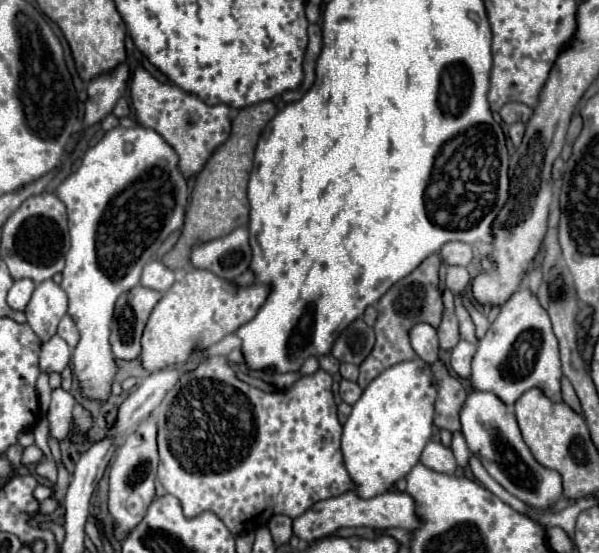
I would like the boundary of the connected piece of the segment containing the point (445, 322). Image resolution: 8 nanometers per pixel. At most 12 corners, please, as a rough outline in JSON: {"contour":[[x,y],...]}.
{"contour":[[442,294],[444,312],[438,326],[438,340],[452,350],[460,340],[454,314],[454,294]]}

